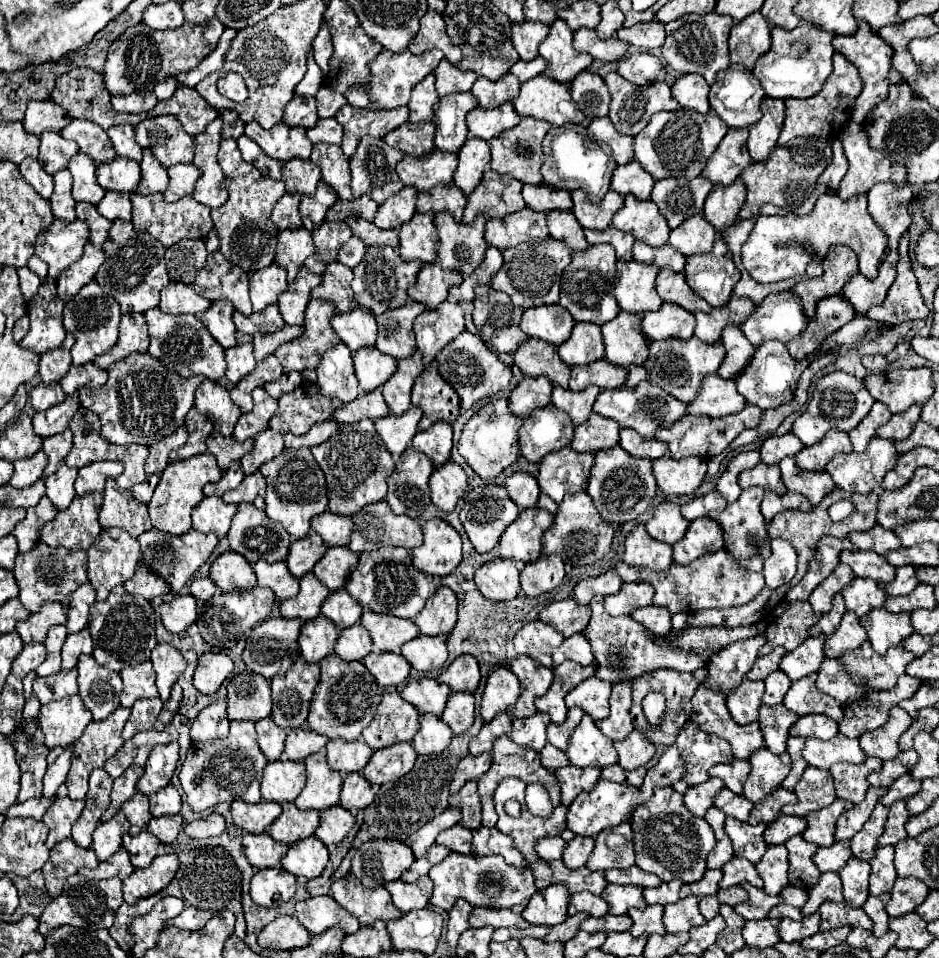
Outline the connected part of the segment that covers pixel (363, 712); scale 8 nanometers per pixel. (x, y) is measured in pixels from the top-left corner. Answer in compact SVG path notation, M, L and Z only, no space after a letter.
M335 654L323 658L319 666L321 666L321 680L311 700L311 710L307 718L309 728L331 740L341 738L353 742L361 736L363 726L367 726L377 712L379 704L377 682L373 674L363 666L363 662L345 662Z

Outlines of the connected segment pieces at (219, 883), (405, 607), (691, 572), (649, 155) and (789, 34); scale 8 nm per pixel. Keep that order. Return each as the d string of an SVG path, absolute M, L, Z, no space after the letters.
M211 848L211 850L189 850L179 854L181 868L175 876L175 880L169 884L167 890L161 892L161 896L177 896L185 902L183 912L169 920L167 924L177 926L181 930L199 930L207 924L211 916L215 916L221 910L231 910L237 916L235 924L235 934L243 940L247 934L243 910L241 910L241 872L235 866L233 858L223 852L221 848Z
M381 548L375 552L363 552L359 556L359 564L347 580L345 590L363 606L363 610L413 620L423 604L435 594L437 584L431 574L425 574L413 566L409 550Z
M717 550L711 552L695 564L673 564L667 572L651 572L649 568L635 568L625 562L615 566L617 574L623 582L647 582L655 588L653 604L669 608L671 614L675 612L697 612L703 608L733 608L743 606L749 600L753 600L765 586L765 579L762 573L747 571L739 568L737 560L727 556L727 552Z
M677 108L675 112L659 112L651 116L647 128L635 136L635 160L655 178L697 178L717 144L727 132L727 124L715 112L699 114L695 110Z
M799 24L795 30L773 28L771 50L765 52L753 68L755 78L761 82L769 98L811 98L825 86L829 74L833 72L831 40L833 32L815 28L813 24Z

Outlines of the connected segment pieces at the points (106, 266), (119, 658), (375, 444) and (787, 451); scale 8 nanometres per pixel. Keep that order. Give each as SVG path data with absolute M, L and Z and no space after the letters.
M115 220L109 238L103 244L105 262L99 268L95 282L113 298L117 298L123 314L147 312L159 304L159 292L169 286L169 276L165 268L165 248L153 236L135 232L131 222Z
M123 586L111 590L105 602L95 602L89 614L89 632L93 636L93 658L99 666L105 666L113 672L121 672L123 668L137 666L149 660L155 648L155 610L141 596L131 596Z
M359 420L355 424L339 426L335 436L331 436L327 444L315 446L311 452L327 478L327 496L331 512L341 516L353 516L365 504L385 500L387 478L395 470L395 460L387 452L379 432L375 430L373 420Z
M795 434L771 436L761 446L761 462L763 464L779 464L785 456L797 456L803 450L803 442Z

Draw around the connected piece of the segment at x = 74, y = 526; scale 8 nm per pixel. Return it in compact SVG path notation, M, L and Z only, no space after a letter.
M101 492L75 496L69 508L47 522L41 530L41 542L49 546L63 546L69 550L87 550L101 532L99 508L103 504Z

